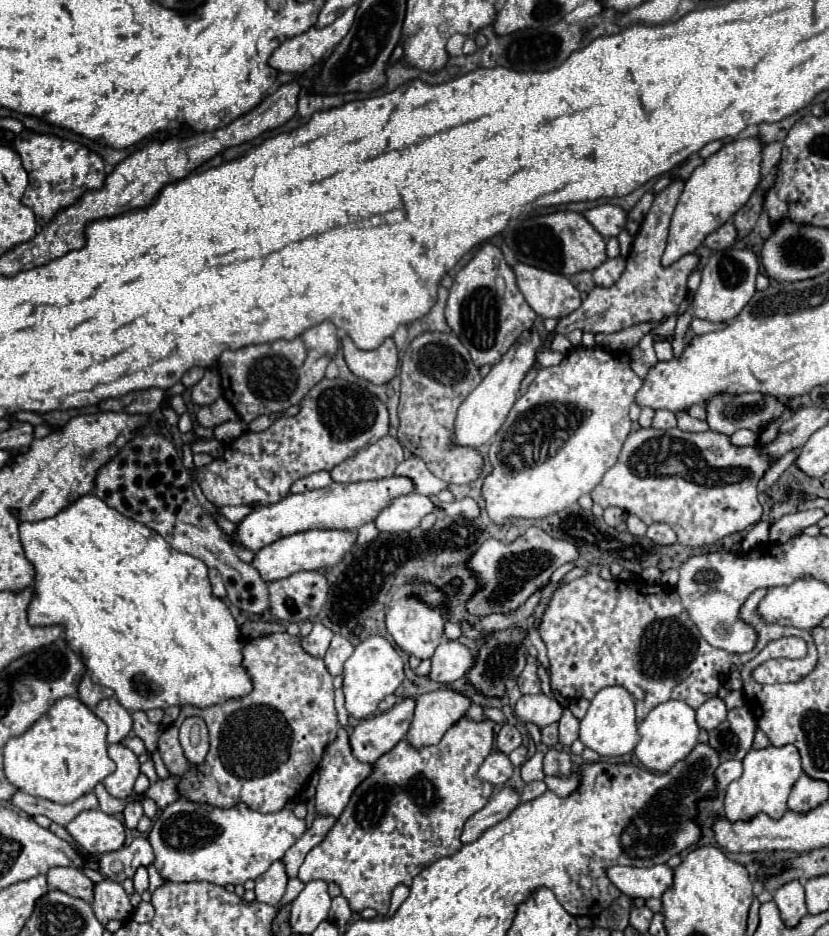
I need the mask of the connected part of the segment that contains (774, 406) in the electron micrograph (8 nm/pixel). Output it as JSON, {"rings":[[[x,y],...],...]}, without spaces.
{"rings":[[[715,394],[705,402],[707,424],[711,430],[731,436],[739,428],[763,432],[765,426],[779,420],[787,404],[767,394]]]}

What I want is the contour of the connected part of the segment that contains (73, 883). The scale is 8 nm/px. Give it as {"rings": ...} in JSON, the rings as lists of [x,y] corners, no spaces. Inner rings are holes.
{"rings":[[[51,868],[51,872],[47,872],[47,882],[49,882],[49,888],[55,888],[55,890],[61,890],[69,896],[93,902],[95,884],[81,870]]]}

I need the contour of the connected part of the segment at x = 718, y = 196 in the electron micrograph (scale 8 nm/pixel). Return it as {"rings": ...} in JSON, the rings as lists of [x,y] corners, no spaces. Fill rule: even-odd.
{"rings":[[[759,136],[733,140],[695,168],[691,178],[685,182],[685,190],[671,218],[667,250],[661,258],[663,266],[673,264],[675,260],[679,260],[679,256],[695,252],[703,244],[707,234],[719,228],[719,224],[731,220],[733,214],[751,198],[761,180],[761,150],[763,142],[759,140]]]}

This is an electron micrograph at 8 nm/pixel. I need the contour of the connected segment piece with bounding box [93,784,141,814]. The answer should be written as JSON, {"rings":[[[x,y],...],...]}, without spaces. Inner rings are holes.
{"rings":[[[97,784],[95,786],[95,796],[99,798],[99,804],[101,804],[101,810],[103,812],[107,812],[107,814],[117,814],[117,812],[123,812],[123,808],[125,808],[125,804],[131,800],[141,800],[141,796],[139,794],[133,794],[131,798],[125,798],[125,800],[117,800],[117,798],[113,798],[113,796],[109,796],[107,794],[107,790],[101,786],[101,784]]]}

